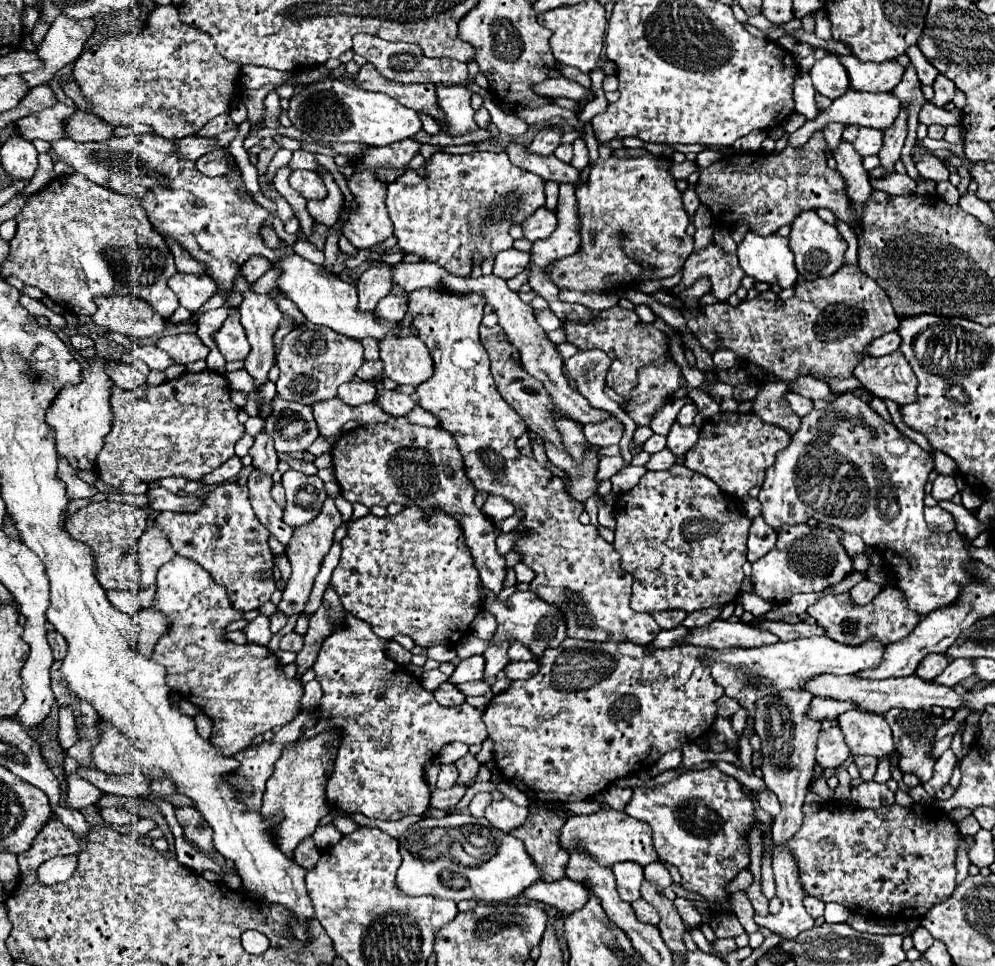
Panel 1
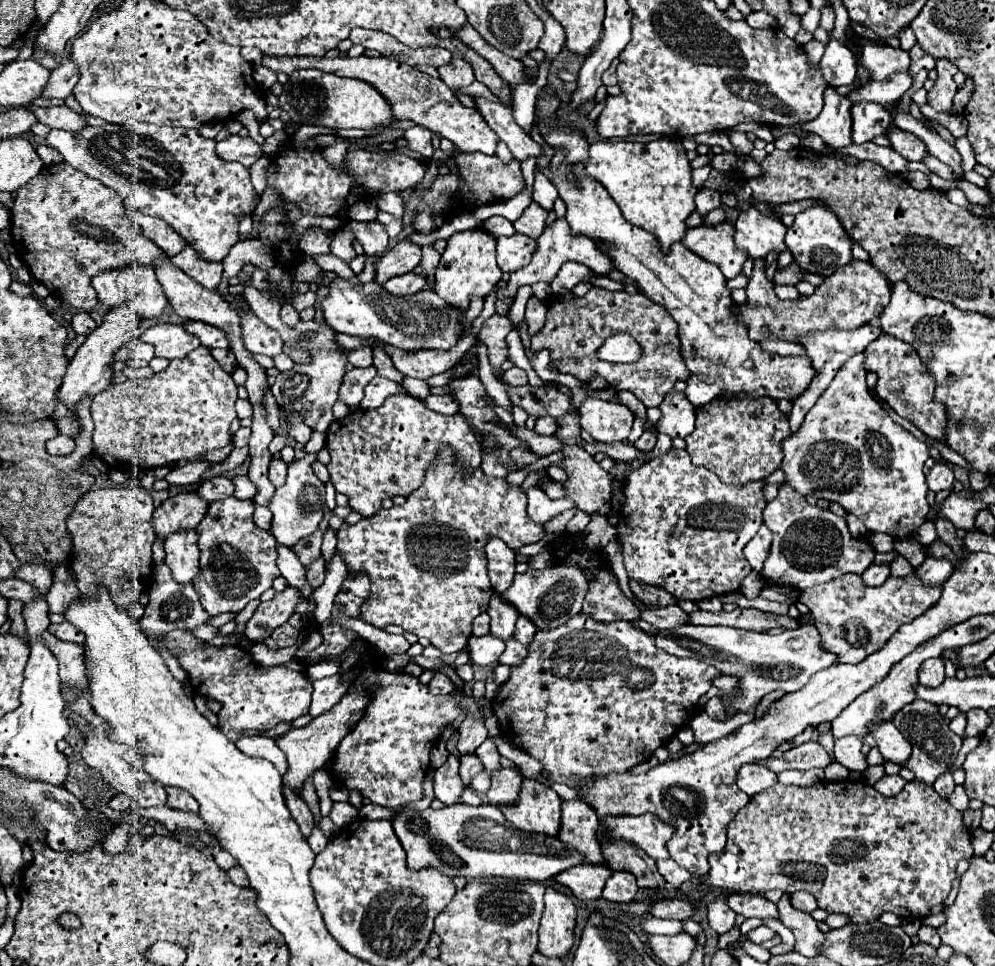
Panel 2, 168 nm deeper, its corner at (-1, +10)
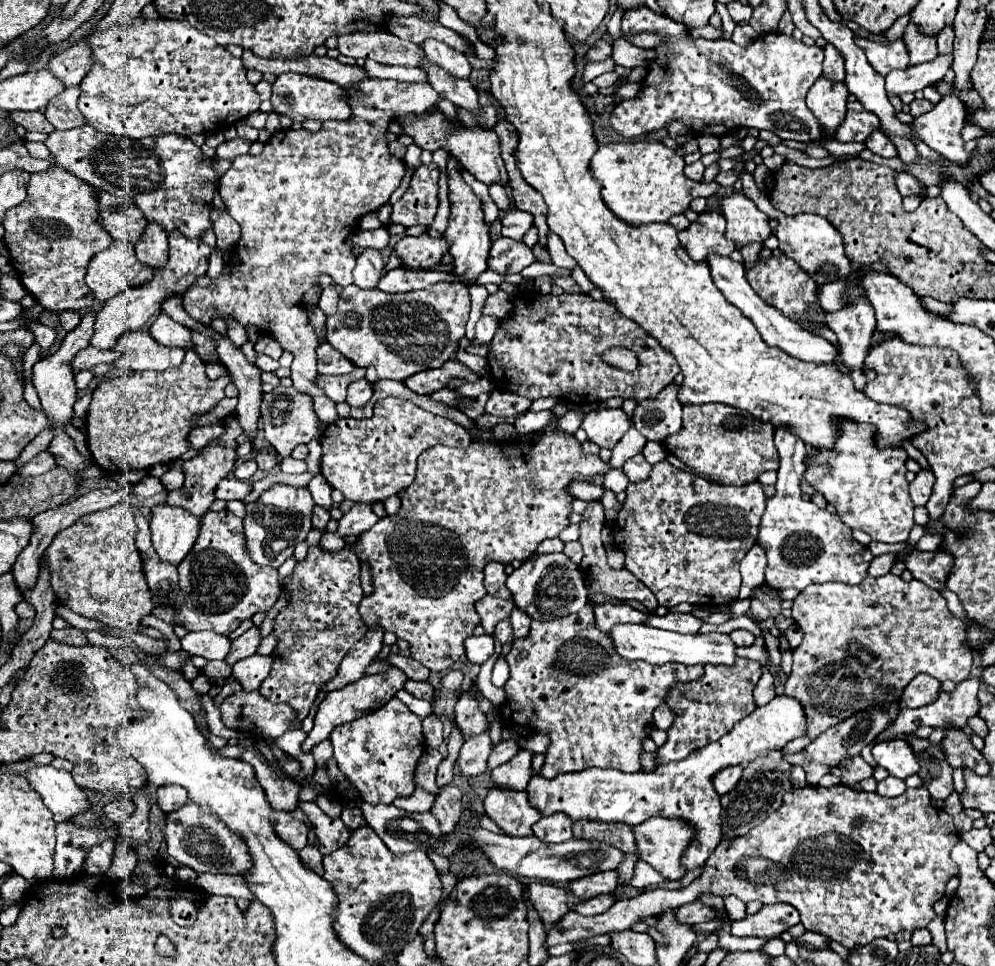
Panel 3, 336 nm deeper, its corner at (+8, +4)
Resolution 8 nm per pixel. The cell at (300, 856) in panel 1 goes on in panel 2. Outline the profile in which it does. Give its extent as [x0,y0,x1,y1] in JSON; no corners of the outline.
[284,786,314,838]

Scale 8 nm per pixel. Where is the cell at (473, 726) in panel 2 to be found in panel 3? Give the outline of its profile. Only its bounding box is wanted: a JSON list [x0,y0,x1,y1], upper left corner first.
[455,688,487,738]

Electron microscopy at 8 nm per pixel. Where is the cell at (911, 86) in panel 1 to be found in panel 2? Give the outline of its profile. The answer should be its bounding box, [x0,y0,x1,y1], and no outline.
[898,26,916,50]

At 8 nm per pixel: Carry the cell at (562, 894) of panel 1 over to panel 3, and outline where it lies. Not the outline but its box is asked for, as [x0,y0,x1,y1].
[569,872,617,900]

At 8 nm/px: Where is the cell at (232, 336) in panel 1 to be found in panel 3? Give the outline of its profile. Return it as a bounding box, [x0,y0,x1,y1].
[149,314,191,350]

